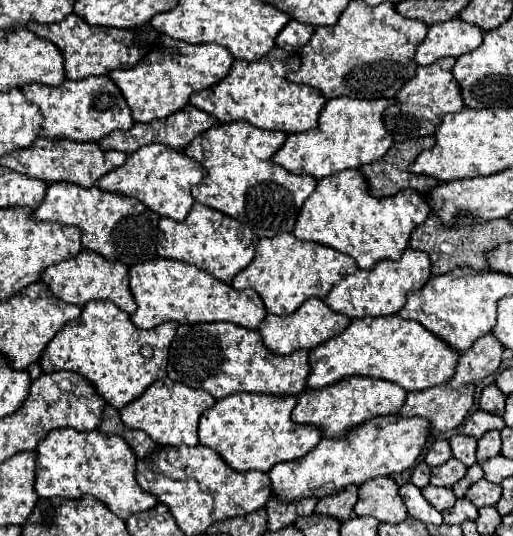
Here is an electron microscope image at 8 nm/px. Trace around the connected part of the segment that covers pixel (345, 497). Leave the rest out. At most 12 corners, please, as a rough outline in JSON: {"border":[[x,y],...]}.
{"border":[[358,486],[320,498],[316,512],[348,520]]}

